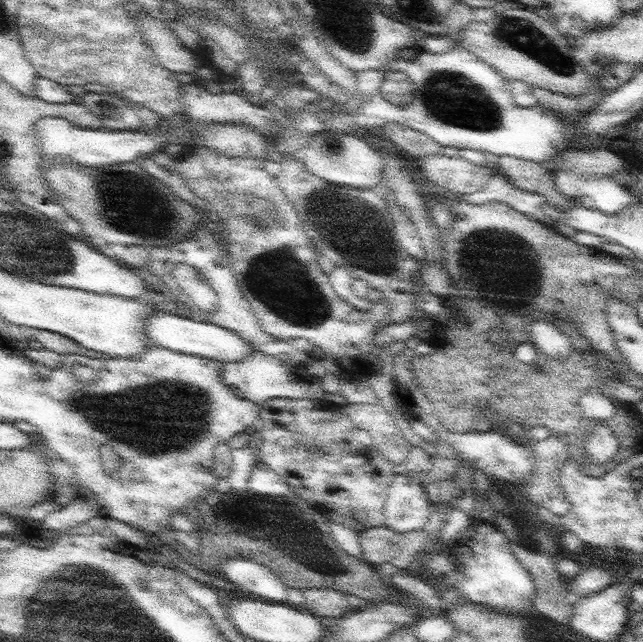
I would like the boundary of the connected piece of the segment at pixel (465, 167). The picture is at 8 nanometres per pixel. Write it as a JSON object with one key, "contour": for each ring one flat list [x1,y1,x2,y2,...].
{"contour":[[428,156,420,158,420,166,427,178,449,190,449,195,474,194,482,190,494,175,488,166,478,166,460,156]]}

